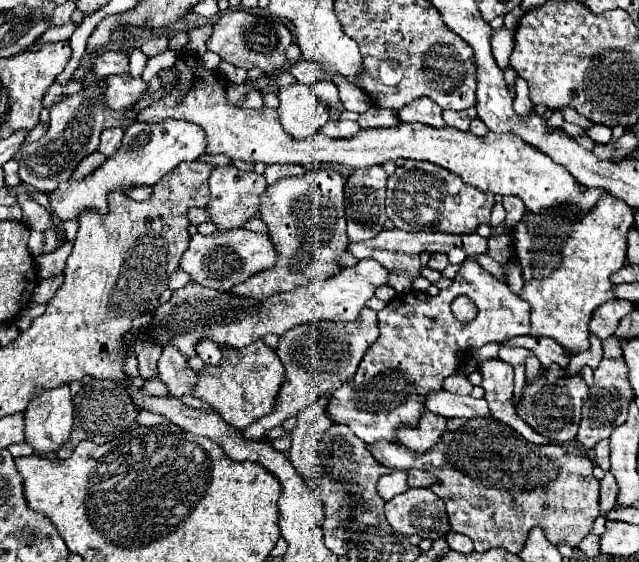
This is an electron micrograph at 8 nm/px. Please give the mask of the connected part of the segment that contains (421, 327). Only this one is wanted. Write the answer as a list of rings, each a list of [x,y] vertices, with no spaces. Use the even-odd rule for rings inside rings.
[[[466,258],[464,264],[460,264],[460,270],[452,284],[442,290],[438,296],[428,296],[426,292],[410,290],[406,294],[398,294],[384,310],[378,312],[378,330],[380,336],[366,350],[358,374],[354,380],[346,382],[346,386],[340,386],[334,390],[328,398],[326,404],[326,414],[336,422],[336,424],[346,424],[354,436],[364,440],[366,444],[378,442],[378,440],[392,440],[394,442],[394,430],[398,426],[414,426],[418,422],[418,414],[422,414],[422,398],[424,392],[430,390],[442,390],[442,382],[446,376],[452,376],[456,372],[456,366],[462,358],[468,356],[470,346],[484,346],[488,342],[504,342],[514,336],[528,336],[530,334],[530,304],[522,300],[518,294],[496,280],[492,274],[488,274],[474,258]],[[458,296],[468,296],[476,308],[478,314],[472,322],[462,324],[454,318],[450,304]]]

